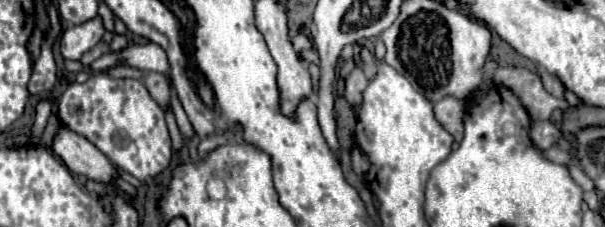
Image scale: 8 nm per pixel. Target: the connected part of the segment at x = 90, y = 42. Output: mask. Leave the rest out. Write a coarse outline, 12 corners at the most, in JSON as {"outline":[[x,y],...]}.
{"outline":[[97,16],[61,36],[65,60],[81,60],[103,36]]}

